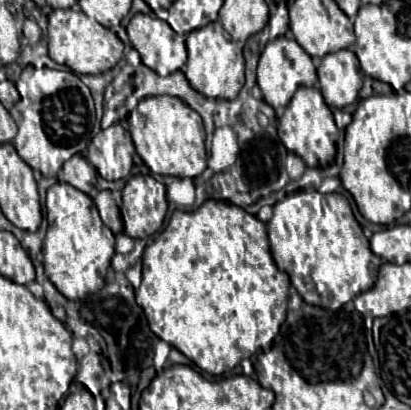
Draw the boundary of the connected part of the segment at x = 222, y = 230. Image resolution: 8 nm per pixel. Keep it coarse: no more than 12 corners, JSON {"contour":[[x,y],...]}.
{"contour":[[208,199],[144,249],[150,329],[222,375],[268,349],[290,279]]}

